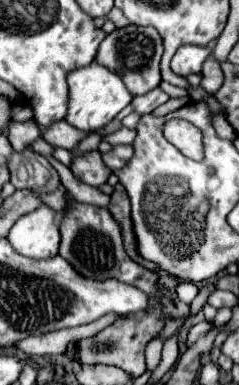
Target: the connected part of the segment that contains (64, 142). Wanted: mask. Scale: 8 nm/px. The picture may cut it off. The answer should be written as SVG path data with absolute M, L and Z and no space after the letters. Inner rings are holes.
M59 120L59 122L51 124L51 126L47 126L47 128L41 132L41 138L43 138L45 142L49 142L51 146L59 146L59 148L71 150L71 148L75 148L75 146L77 146L85 136L89 136L89 134L93 134L93 132L83 132L83 130L75 128L75 126L71 126L69 122Z

